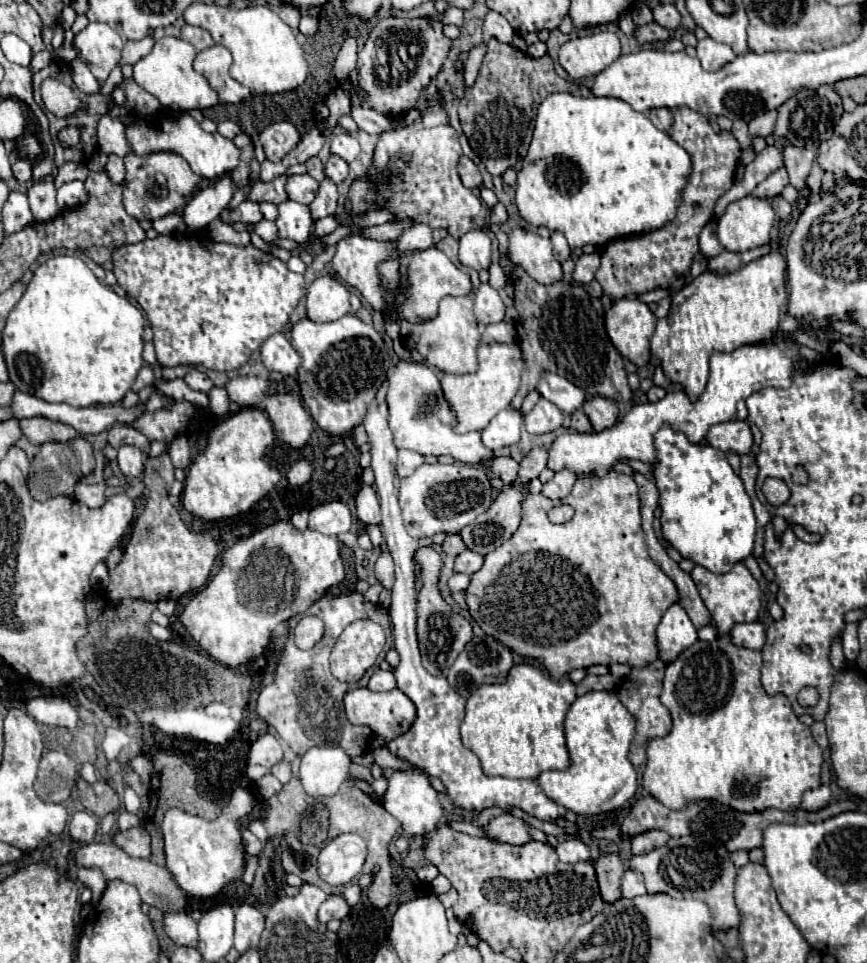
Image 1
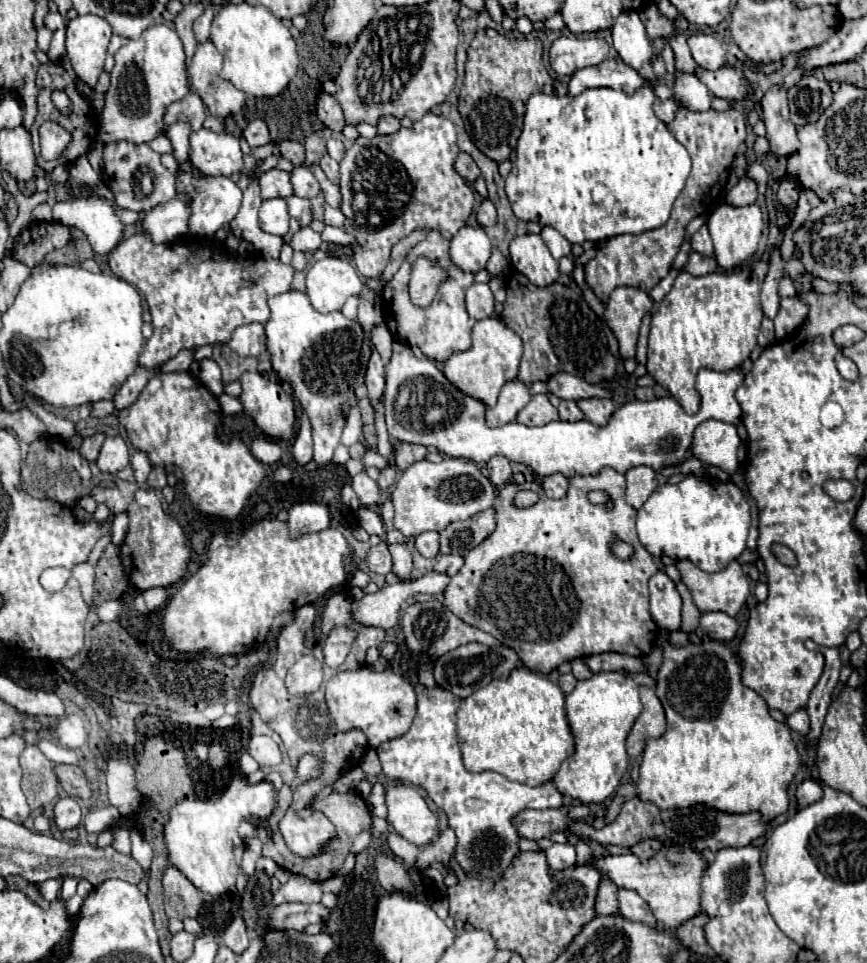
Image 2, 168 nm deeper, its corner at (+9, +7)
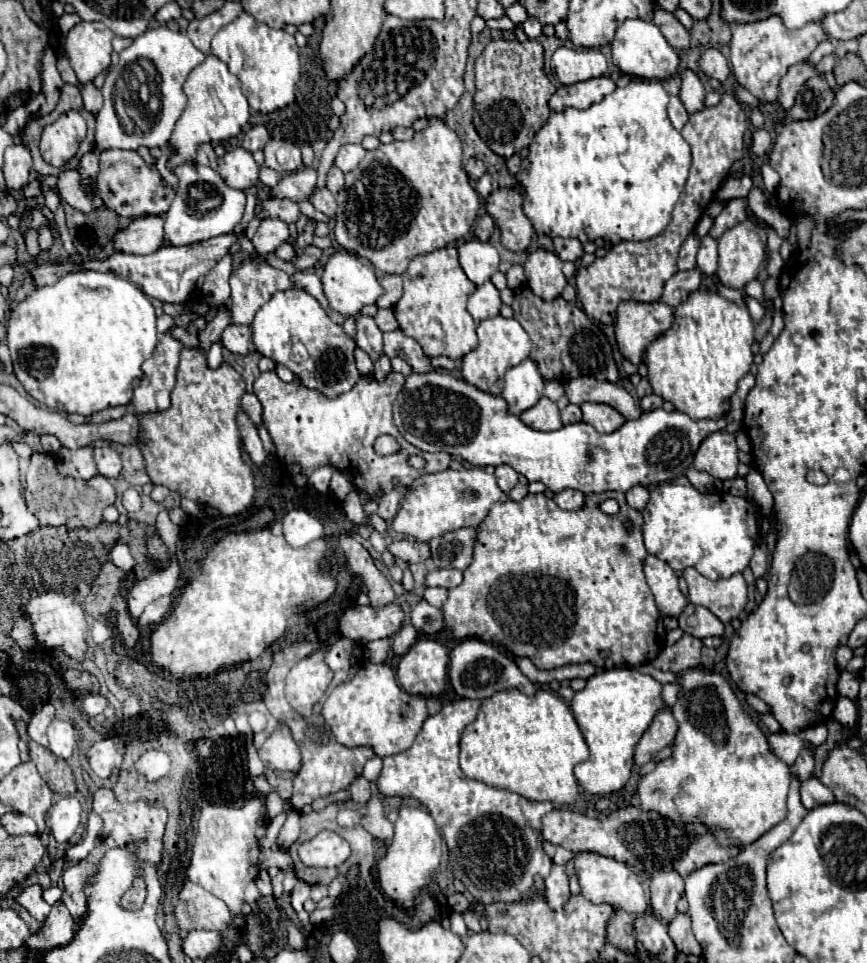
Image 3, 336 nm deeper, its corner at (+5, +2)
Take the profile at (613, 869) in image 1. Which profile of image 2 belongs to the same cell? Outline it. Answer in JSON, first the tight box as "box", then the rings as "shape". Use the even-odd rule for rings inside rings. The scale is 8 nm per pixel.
{"box":[596,878,618,914],"shape":[[[602,878],[602,880],[600,880],[598,894],[596,894],[596,912],[598,912],[598,914],[618,912],[616,892],[618,892],[618,886],[616,886],[612,880],[608,880],[608,878]]]}

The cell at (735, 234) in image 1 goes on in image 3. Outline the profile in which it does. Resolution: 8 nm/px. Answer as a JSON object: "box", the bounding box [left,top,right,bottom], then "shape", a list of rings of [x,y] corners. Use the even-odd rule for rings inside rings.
{"box":[718,219,764,289],"shape":[[[746,219],[740,225],[728,229],[720,239],[718,239],[718,277],[724,285],[732,289],[744,289],[750,281],[758,277],[758,269],[764,261],[764,245],[758,237],[756,223]]]}

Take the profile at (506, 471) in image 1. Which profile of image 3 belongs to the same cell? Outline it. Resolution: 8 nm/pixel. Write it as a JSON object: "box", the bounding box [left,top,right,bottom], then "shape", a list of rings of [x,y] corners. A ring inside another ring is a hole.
{"box":[496,465,518,493],"shape":[[[500,465],[496,467],[496,479],[498,479],[498,487],[504,493],[510,493],[512,487],[518,483],[518,473],[510,465]]]}

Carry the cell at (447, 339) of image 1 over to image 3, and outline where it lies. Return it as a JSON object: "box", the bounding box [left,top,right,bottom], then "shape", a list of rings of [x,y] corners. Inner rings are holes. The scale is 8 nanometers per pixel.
{"box":[394,245,476,359],"shape":[[[454,245],[416,257],[402,273],[402,281],[404,295],[394,307],[396,319],[400,329],[408,337],[416,339],[428,357],[444,355],[450,359],[462,359],[466,353],[476,349],[476,325],[472,315],[466,311],[466,301],[470,293],[474,293],[476,285],[462,271]]]}

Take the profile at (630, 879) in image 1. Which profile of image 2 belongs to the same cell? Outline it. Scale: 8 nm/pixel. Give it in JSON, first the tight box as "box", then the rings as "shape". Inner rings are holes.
{"box":[618,888,656,924],"shape":[[[620,888],[618,890],[618,902],[620,902],[620,914],[628,916],[630,920],[644,920],[644,924],[656,924],[656,918],[648,904],[640,898],[636,890]]]}

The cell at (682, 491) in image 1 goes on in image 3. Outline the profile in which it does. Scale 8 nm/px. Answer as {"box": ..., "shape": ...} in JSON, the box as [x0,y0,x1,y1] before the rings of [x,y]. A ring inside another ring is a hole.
{"box":[642,483,758,579],"shape":[[[664,483],[650,489],[650,501],[642,515],[642,533],[648,553],[656,553],[656,557],[668,561],[674,571],[694,567],[708,579],[728,579],[734,573],[742,573],[752,559],[758,539],[758,515],[752,503],[748,511],[746,497],[734,497],[730,493],[700,493],[692,485]]]}

